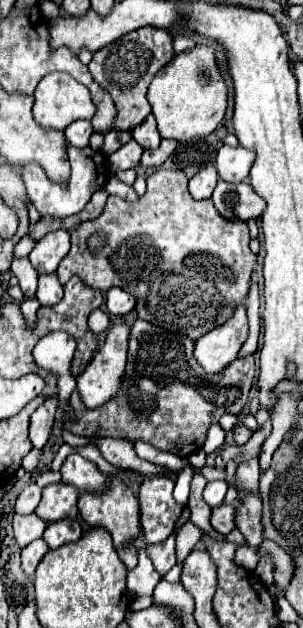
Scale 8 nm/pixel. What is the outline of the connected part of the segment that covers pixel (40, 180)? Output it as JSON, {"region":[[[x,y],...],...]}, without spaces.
{"region":[[[73,145],[67,147],[67,153],[69,153],[69,163],[71,163],[71,179],[69,179],[69,185],[63,189],[61,185],[57,183],[51,183],[43,169],[39,165],[27,165],[23,167],[23,181],[25,181],[25,187],[27,187],[27,195],[31,199],[33,205],[39,207],[39,213],[41,215],[53,215],[53,217],[69,217],[69,215],[75,215],[79,213],[91,199],[91,195],[101,189],[107,181],[107,159],[103,153],[97,153],[93,151],[91,147],[83,147],[83,149],[77,149]]]}

